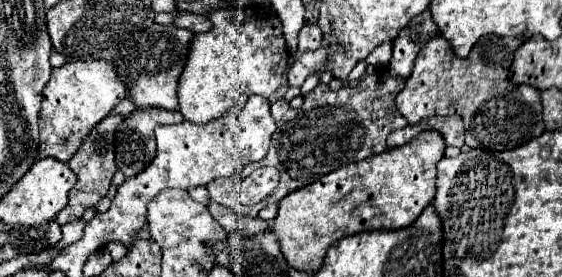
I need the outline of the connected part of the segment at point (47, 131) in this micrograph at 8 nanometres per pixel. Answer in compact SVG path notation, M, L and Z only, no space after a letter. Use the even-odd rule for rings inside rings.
M74 61L52 69L52 77L46 83L42 97L38 155L66 163L88 131L126 97L126 89L118 79L112 61Z

